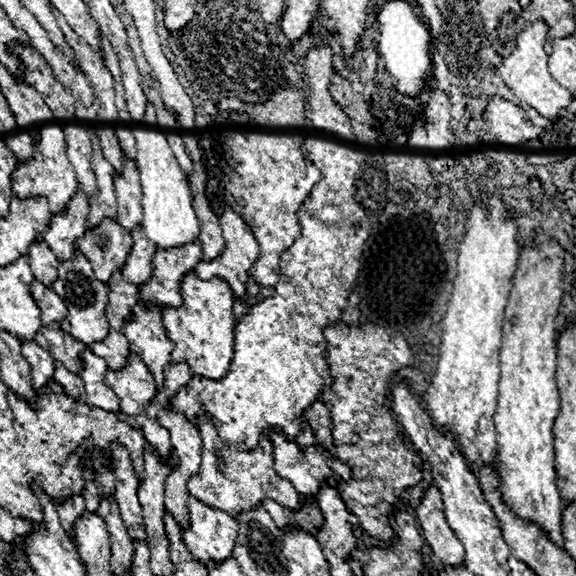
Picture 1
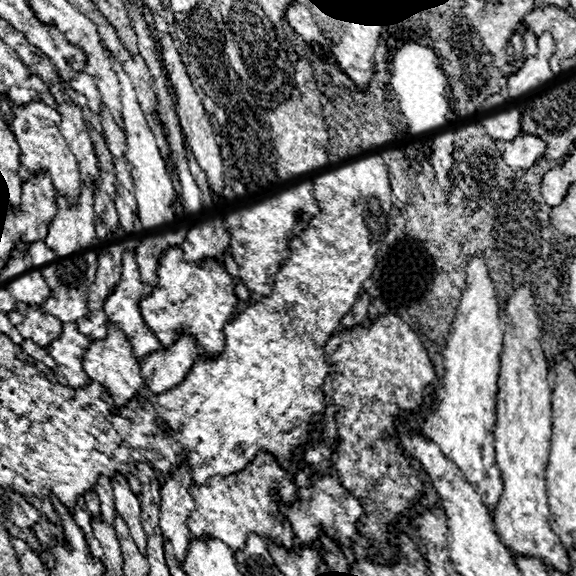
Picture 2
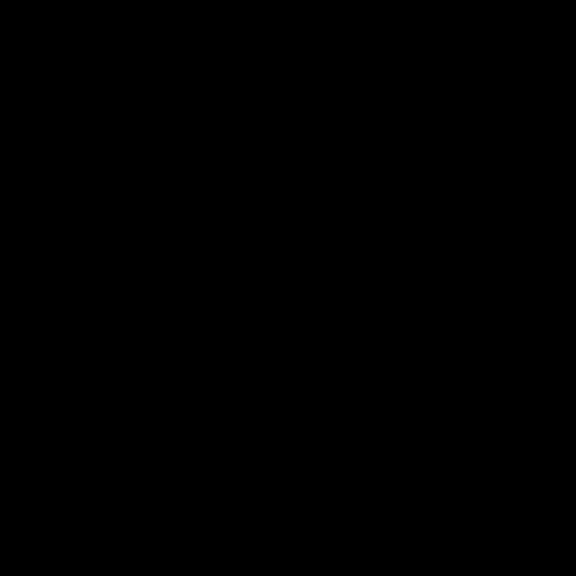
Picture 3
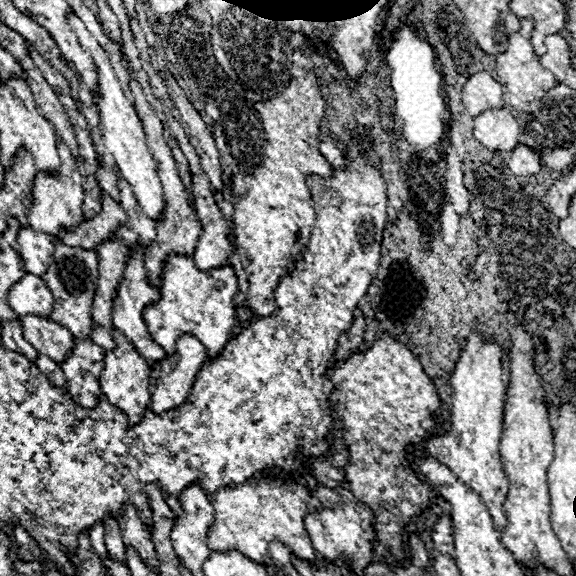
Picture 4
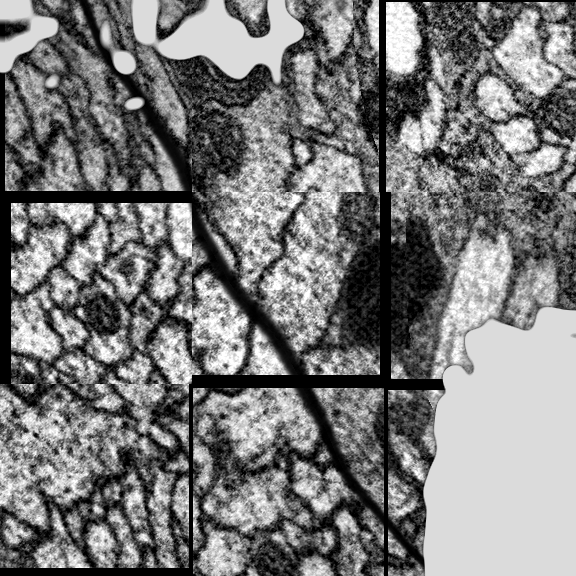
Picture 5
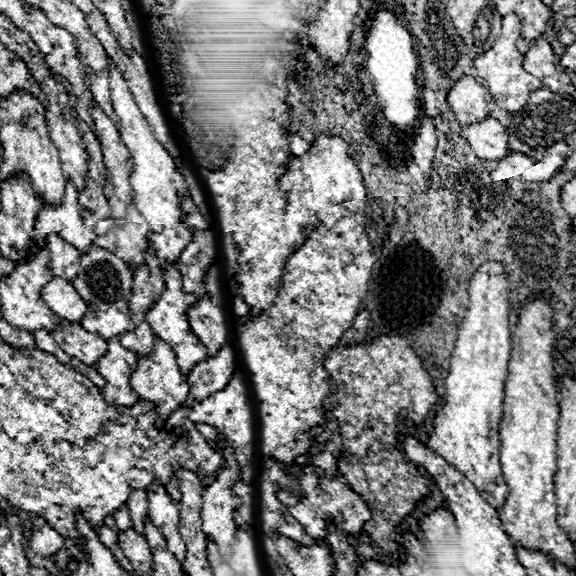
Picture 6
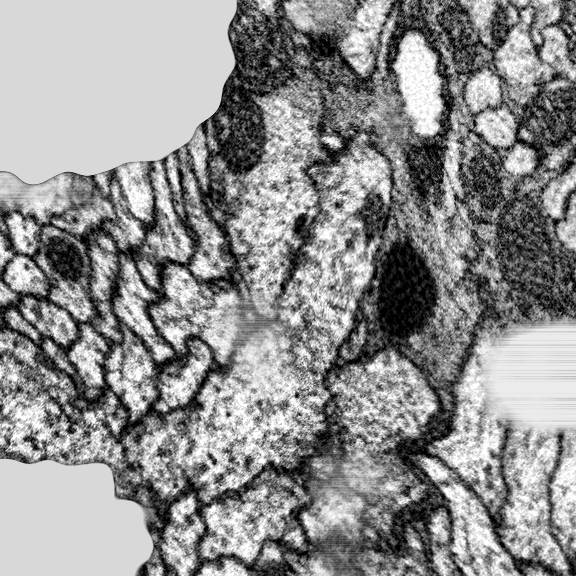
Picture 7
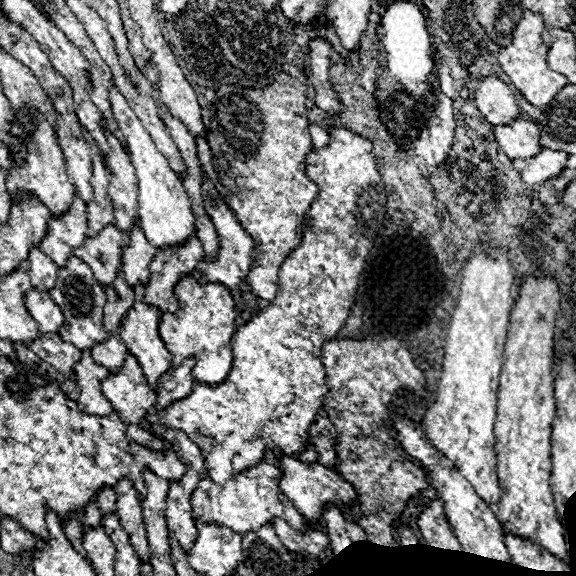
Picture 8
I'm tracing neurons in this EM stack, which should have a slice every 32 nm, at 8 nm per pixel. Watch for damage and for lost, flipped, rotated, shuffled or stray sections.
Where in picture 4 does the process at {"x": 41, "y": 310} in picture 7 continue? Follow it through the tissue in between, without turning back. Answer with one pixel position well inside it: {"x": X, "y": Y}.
{"x": 51, "y": 338}

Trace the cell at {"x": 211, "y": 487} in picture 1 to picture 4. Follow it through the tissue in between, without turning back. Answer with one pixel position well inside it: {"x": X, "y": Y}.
{"x": 248, "y": 518}

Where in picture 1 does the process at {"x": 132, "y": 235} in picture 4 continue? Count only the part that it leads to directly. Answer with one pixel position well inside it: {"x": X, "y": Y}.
{"x": 139, "y": 265}

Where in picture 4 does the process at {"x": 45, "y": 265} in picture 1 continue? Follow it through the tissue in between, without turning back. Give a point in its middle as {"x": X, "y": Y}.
{"x": 36, "y": 249}

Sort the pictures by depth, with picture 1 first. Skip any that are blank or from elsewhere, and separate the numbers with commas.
1, 5, 8, 6, 2, 7, 4

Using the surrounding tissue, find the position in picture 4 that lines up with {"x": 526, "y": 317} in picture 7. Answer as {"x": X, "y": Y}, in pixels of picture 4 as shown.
{"x": 518, "y": 309}

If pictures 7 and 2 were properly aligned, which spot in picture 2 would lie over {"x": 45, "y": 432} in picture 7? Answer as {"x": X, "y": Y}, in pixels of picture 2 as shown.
{"x": 35, "y": 412}

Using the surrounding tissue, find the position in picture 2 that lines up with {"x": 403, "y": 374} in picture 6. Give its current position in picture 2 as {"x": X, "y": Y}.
{"x": 399, "y": 351}

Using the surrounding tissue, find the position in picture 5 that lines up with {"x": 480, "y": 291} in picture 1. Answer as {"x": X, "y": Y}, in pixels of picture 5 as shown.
{"x": 476, "y": 293}

